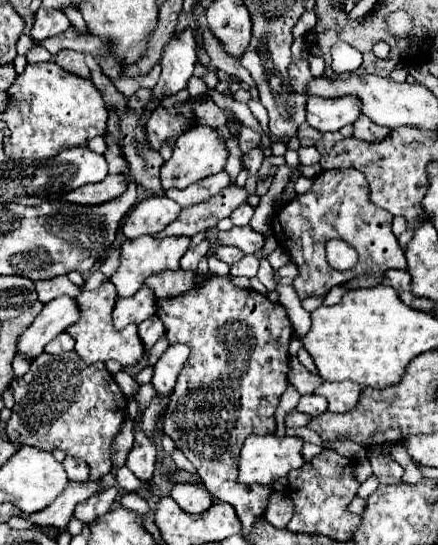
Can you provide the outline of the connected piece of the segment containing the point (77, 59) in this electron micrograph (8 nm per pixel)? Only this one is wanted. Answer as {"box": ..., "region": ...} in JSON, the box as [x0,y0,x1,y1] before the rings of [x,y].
{"box":[56,49,90,79],"region":[[[62,49],[62,51],[56,55],[56,63],[58,63],[62,69],[70,71],[70,73],[76,73],[76,75],[80,75],[80,77],[90,79],[90,71],[88,71],[88,67],[86,67],[86,63],[84,63],[84,55],[82,55],[82,53],[74,53],[74,51],[70,51],[70,49]]]}

